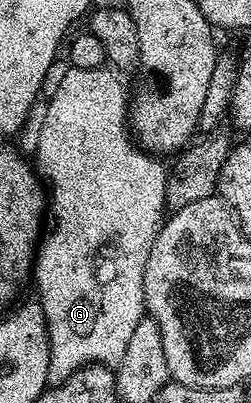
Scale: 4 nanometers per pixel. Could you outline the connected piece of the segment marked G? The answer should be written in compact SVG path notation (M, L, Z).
M67 68L67 73L58 81L50 102L46 105L46 114L42 117L42 126L38 129L38 161L36 169L48 190L48 217L54 220L54 226L45 230L40 246L36 251L36 258L32 263L34 281L38 284L36 300L44 311L46 330L50 340L50 358L48 359L48 382L50 385L64 383L78 369L86 365L109 365L114 367L123 358L128 342L136 330L136 325L144 318L147 312L144 302L144 275L145 264L148 263L149 252L152 251L153 241L164 222L167 212L166 182L168 178L167 166L161 165L157 156L151 155L137 144L128 128L128 89L122 86L122 81L113 68L75 69Z

